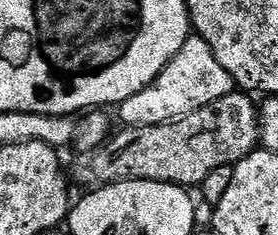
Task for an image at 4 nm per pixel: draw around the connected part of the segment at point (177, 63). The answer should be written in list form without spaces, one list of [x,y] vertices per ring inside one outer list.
[[[191,35],[187,43],[171,59],[171,63],[143,91],[137,92],[119,106],[119,113],[124,126],[151,126],[168,121],[177,121],[181,117],[191,115],[227,94],[234,92],[235,86],[231,75],[223,71],[223,63],[215,59],[215,51],[202,37]]]

